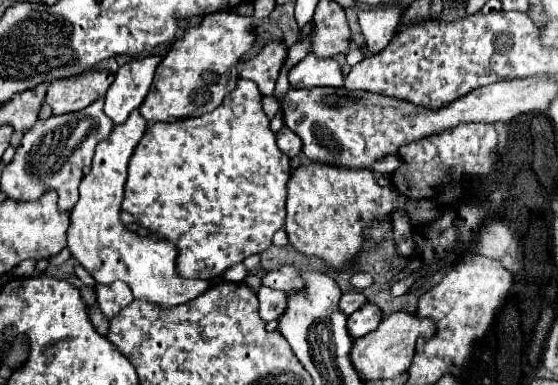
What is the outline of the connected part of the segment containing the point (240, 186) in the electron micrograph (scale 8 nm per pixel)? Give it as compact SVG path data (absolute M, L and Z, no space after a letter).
M239 79L237 87L233 89L233 93L229 93L229 97L225 97L225 101L213 111L207 113L205 117L187 117L178 119L175 122L156 122L145 131L143 139L139 141L139 145L135 147L131 161L129 161L129 177L125 183L125 199L123 199L123 211L131 213L143 227L161 233L165 239L169 239L171 243L177 245L179 249L179 257L177 257L177 273L181 277L199 277L199 279L211 279L211 277L219 277L227 267L241 263L245 257L253 255L253 253L261 253L271 245L271 237L275 235L275 231L279 231L285 225L285 199L287 199L287 181L291 175L291 167L289 167L289 157L285 157L281 153L281 149L275 143L275 135L269 129L269 119L263 113L261 107L261 93L257 89L257 85L253 85L253 81L245 81Z

